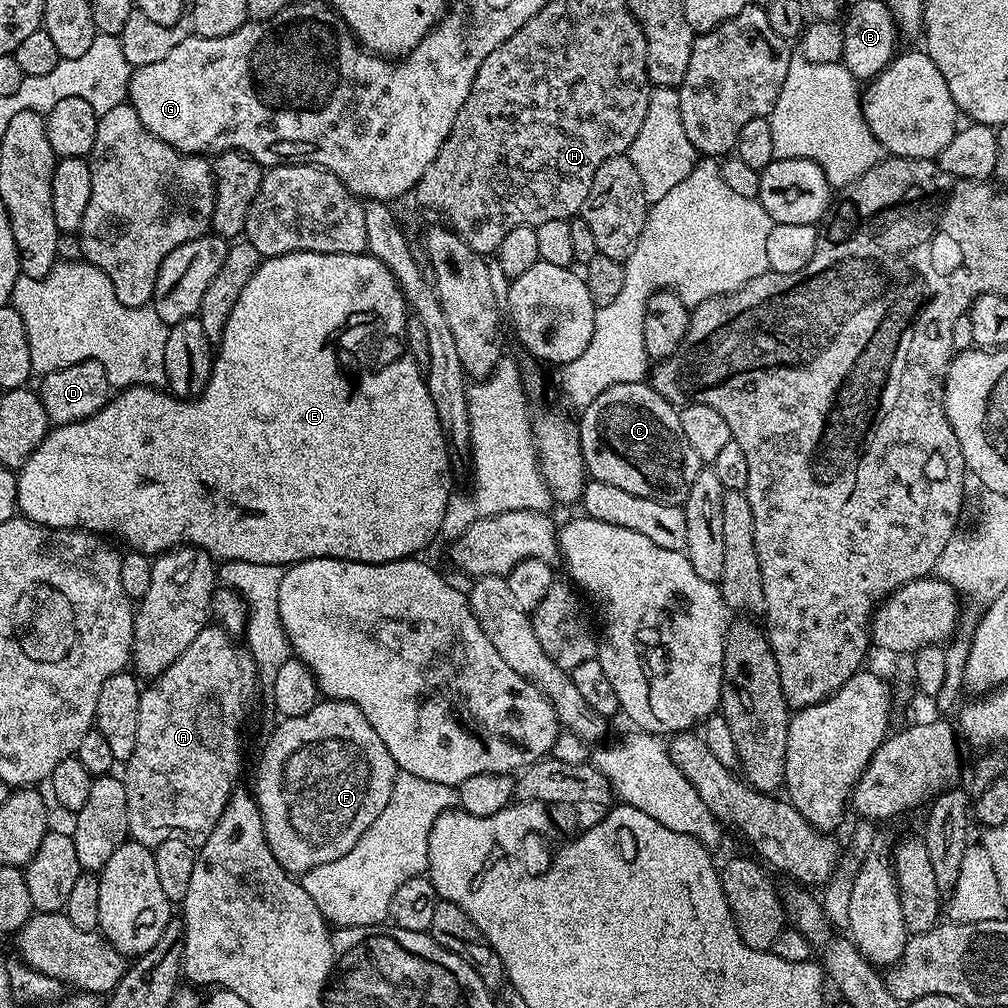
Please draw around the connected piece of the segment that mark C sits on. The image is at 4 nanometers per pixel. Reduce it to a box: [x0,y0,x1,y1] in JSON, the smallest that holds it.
[578,383,702,505]

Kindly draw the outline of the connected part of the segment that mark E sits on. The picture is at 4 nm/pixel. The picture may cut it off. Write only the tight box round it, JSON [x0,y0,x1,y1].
[16,252,453,566]

